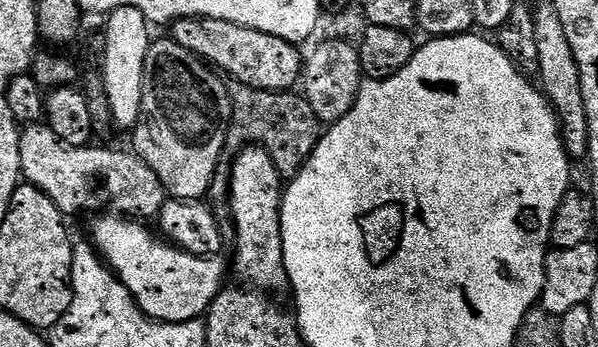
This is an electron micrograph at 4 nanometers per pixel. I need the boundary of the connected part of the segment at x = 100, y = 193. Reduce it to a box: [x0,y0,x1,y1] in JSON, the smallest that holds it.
[21,122,167,222]

